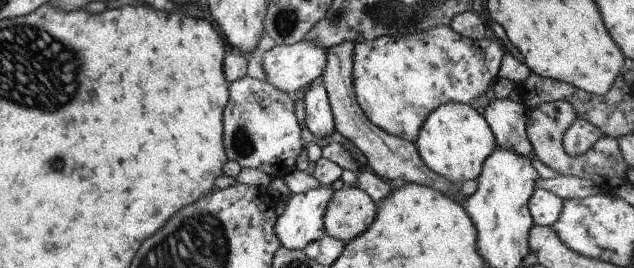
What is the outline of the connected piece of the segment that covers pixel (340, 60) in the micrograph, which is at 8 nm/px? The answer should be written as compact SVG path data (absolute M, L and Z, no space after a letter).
M347 40L342 44L326 48L327 63L325 64L321 78L324 81L324 86L326 87L332 106L335 131L339 131L343 137L352 141L359 148L359 151L367 159L366 168L375 173L379 178L391 179L394 184L411 182L430 187L446 196L453 197L458 204L462 204L469 196L465 196L461 191L461 185L453 183L446 177L429 169L423 158L419 155L414 142L389 135L386 131L379 129L360 108L352 84L352 53L354 44L352 41Z

